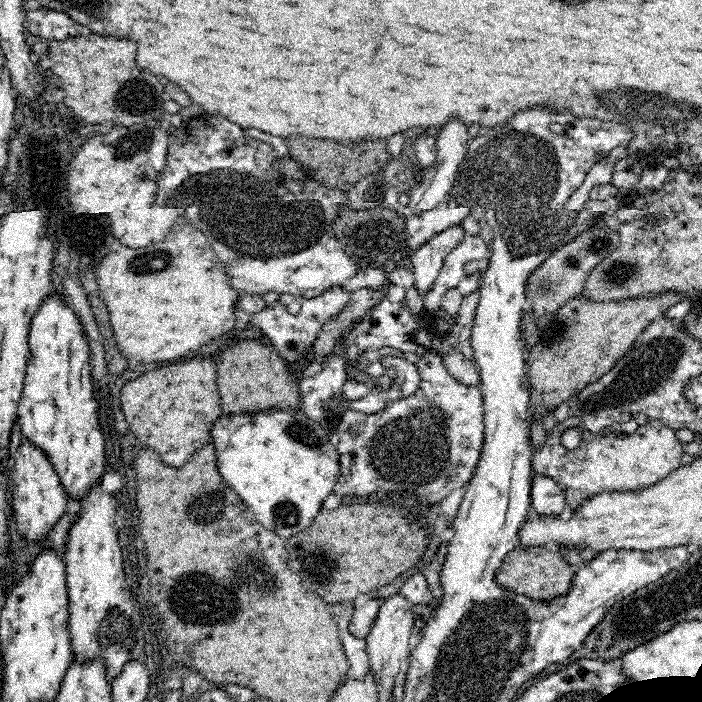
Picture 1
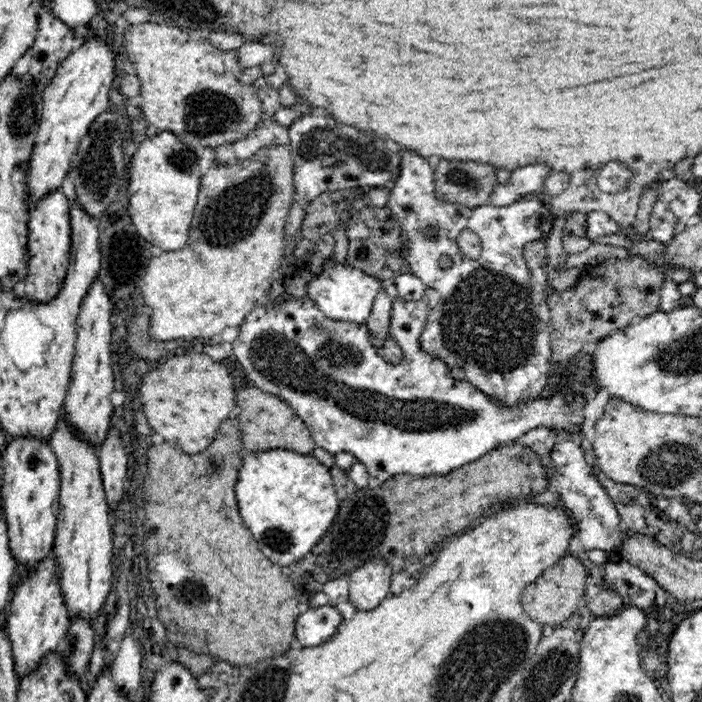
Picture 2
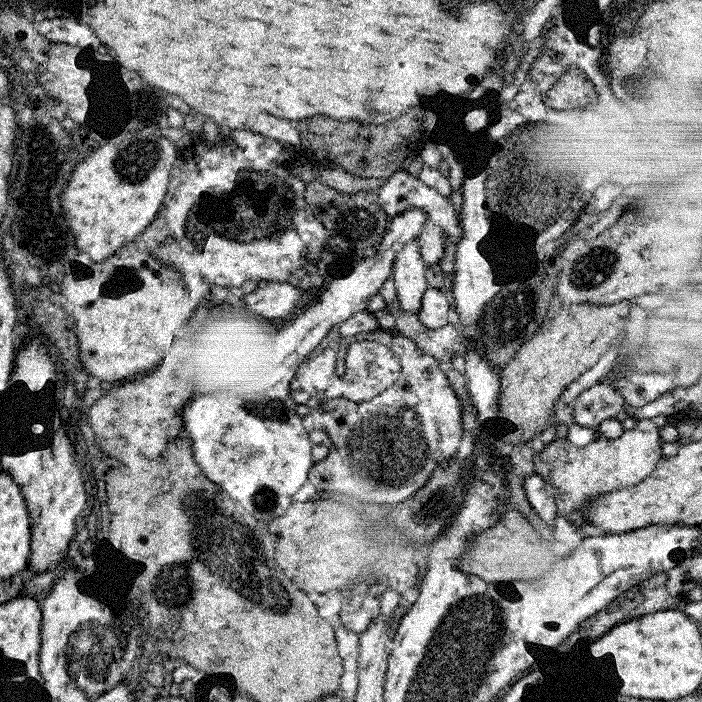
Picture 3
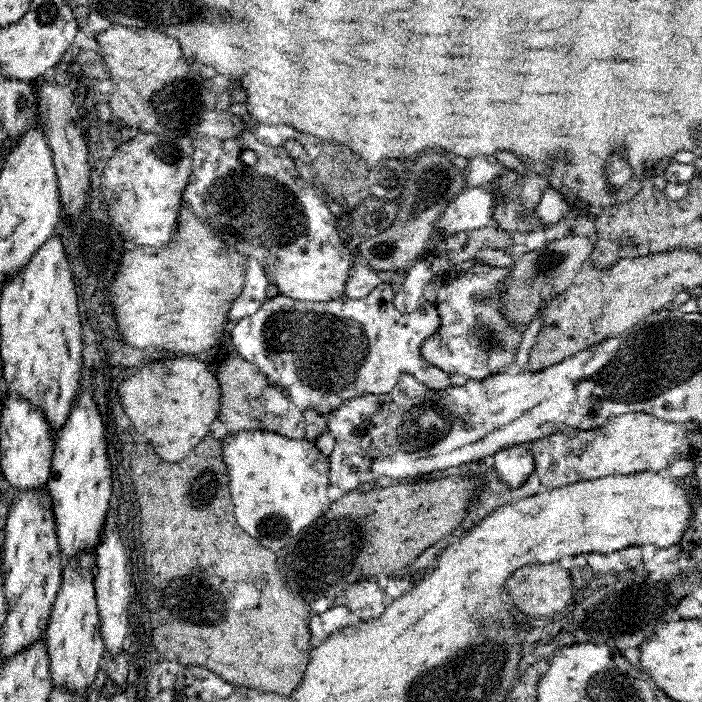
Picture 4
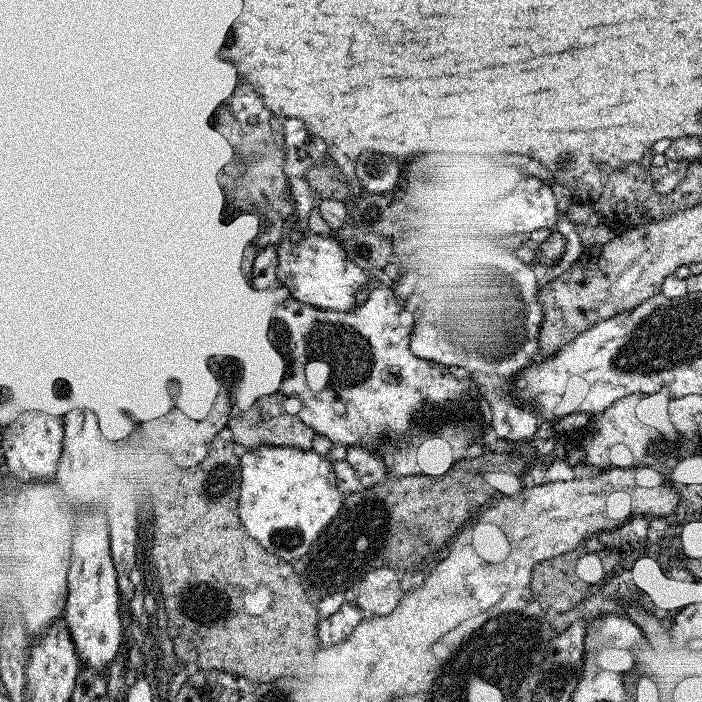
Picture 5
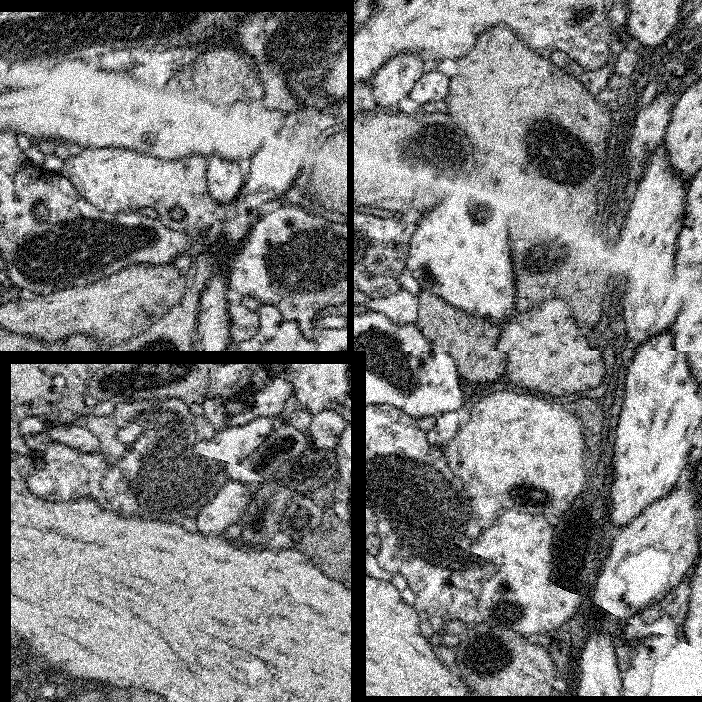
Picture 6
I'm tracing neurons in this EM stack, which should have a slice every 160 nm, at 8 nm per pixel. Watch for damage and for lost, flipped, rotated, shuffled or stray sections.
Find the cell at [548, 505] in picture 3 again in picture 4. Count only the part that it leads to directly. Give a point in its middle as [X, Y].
[515, 465]

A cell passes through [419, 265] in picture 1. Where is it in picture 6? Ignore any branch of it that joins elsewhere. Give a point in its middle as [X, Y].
[224, 450]

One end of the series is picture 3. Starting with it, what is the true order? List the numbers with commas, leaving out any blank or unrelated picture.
3, 1, 6, 4, 5, 2

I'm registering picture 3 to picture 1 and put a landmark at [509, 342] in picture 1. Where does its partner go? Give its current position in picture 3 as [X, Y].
[495, 331]

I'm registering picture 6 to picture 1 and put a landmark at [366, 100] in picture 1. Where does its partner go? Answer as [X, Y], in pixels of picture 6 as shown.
[276, 601]

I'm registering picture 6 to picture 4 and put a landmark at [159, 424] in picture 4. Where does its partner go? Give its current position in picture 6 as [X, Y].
[553, 340]

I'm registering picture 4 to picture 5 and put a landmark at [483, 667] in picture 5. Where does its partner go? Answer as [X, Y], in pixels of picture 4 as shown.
[465, 674]

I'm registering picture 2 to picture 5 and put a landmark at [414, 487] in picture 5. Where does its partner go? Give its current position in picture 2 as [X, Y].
[406, 490]

